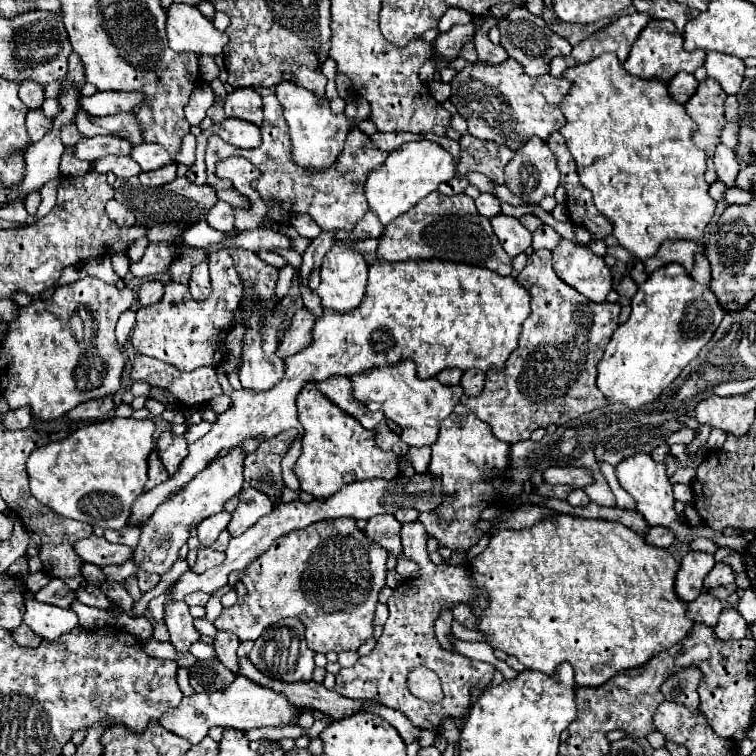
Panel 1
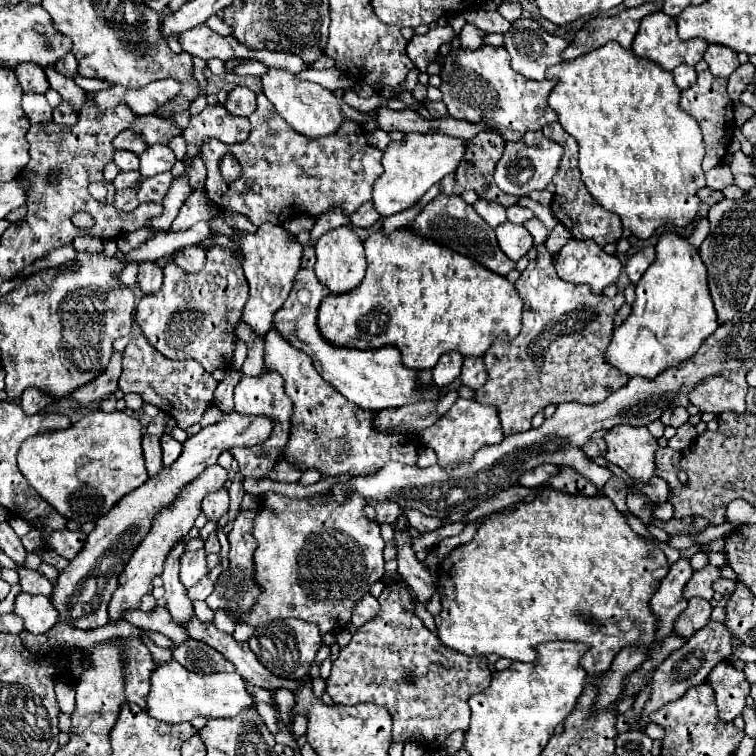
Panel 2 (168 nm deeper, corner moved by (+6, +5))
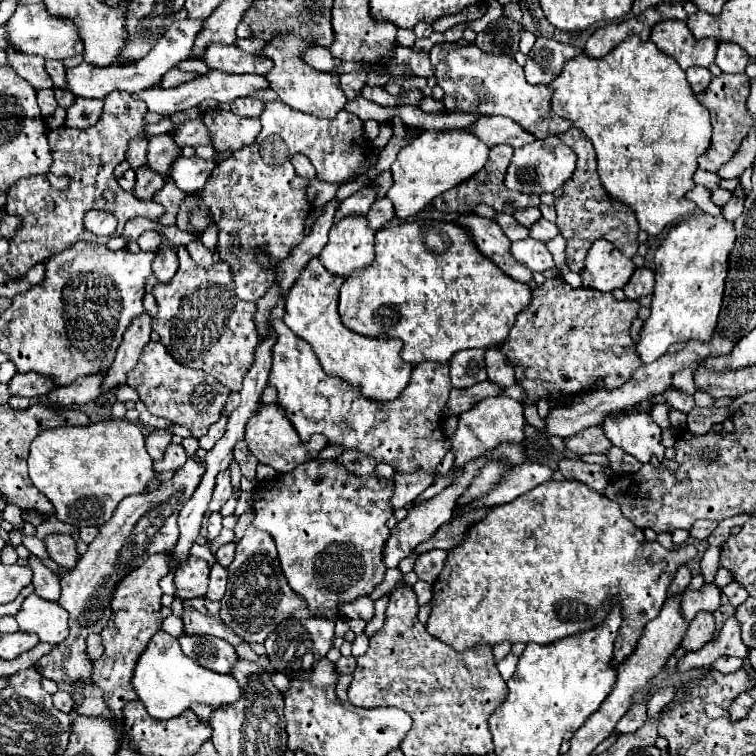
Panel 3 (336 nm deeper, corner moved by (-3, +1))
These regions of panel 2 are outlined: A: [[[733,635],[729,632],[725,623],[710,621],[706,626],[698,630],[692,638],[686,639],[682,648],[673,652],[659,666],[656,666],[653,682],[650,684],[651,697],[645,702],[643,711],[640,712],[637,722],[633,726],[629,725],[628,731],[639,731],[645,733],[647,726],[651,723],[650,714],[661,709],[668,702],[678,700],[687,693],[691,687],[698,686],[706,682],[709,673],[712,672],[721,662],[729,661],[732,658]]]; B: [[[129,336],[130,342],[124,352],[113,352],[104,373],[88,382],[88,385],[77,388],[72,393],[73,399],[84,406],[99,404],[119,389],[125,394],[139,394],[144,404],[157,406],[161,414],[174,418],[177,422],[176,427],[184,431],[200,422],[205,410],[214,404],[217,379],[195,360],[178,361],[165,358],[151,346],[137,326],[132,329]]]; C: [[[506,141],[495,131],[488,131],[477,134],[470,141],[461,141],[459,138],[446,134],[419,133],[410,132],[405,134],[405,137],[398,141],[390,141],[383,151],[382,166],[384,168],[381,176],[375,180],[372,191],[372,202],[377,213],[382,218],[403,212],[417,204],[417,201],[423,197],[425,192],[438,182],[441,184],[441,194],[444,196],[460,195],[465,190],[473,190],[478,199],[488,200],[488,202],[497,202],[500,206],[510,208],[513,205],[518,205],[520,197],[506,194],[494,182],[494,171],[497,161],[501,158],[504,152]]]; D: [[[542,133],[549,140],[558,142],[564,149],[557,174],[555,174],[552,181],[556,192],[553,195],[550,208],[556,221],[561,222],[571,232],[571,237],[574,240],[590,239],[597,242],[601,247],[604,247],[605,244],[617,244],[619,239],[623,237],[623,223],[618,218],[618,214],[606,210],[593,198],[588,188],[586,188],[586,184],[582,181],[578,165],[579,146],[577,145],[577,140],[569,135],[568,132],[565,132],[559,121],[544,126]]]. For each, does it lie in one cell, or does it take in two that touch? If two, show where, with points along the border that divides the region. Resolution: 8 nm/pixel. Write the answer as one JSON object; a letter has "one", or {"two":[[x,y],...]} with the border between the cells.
{"A":"one","B":{"two":[[123,353],[121,373],[117,381],[118,388]]},"C":{"two":[[466,141],[464,155],[455,169],[439,182]]},"D":"one"}

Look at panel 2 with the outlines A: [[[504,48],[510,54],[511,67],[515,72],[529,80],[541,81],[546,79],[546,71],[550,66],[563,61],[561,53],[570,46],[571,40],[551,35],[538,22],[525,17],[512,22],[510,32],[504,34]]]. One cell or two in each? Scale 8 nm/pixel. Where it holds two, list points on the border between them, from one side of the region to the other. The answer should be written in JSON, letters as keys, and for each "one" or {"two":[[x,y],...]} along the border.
{"A":"one"}

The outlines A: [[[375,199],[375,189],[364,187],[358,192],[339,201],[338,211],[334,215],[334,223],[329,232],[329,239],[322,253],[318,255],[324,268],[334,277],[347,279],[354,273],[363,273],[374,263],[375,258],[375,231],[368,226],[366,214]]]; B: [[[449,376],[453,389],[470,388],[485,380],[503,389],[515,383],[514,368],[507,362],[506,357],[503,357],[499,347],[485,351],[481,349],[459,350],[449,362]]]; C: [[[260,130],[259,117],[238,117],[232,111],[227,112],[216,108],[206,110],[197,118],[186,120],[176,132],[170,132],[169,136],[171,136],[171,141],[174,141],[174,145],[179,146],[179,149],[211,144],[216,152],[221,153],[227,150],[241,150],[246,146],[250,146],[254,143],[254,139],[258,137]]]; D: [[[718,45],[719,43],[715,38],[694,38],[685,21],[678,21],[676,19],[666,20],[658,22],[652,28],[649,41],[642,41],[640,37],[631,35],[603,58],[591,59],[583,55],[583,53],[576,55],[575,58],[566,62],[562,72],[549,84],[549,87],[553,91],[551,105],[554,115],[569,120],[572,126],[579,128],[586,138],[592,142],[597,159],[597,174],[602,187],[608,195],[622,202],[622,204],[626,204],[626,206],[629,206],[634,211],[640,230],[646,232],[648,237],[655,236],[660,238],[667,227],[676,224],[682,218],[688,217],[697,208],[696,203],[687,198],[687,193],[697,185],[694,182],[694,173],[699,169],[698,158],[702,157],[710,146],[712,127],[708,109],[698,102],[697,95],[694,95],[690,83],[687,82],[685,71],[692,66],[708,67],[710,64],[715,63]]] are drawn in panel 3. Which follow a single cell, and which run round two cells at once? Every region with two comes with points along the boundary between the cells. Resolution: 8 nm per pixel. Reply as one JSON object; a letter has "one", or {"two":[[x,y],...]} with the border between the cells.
{"A":{"two":[[364,217],[362,215],[347,215],[334,223]]},"B":{"two":[[485,351],[483,361],[487,379]]},"C":{"two":[[200,116],[206,130],[211,143]]},"D":{"two":[[649,41],[669,55],[685,70]]}}

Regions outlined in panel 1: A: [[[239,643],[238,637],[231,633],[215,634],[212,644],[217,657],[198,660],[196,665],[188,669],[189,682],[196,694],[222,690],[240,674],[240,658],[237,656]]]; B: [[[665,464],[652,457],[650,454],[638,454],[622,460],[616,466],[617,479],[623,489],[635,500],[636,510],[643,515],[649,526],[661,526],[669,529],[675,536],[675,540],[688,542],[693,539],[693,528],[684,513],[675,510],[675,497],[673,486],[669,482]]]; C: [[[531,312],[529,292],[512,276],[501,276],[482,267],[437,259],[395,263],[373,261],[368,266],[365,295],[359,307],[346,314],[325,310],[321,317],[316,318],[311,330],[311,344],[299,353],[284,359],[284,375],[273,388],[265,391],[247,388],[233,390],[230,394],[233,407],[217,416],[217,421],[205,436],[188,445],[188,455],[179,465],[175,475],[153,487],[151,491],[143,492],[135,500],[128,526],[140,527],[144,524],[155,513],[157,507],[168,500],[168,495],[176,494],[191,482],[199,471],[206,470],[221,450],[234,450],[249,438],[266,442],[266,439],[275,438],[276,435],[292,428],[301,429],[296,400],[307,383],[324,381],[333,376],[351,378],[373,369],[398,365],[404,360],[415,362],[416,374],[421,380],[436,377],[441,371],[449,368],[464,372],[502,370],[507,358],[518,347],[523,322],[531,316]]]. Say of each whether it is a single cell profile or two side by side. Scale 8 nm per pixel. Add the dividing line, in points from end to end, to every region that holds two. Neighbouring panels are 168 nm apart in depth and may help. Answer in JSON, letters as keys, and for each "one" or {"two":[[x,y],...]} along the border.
{"A":{"two":[[215,658],[218,658],[236,675]]},"B":"one","C":"one"}

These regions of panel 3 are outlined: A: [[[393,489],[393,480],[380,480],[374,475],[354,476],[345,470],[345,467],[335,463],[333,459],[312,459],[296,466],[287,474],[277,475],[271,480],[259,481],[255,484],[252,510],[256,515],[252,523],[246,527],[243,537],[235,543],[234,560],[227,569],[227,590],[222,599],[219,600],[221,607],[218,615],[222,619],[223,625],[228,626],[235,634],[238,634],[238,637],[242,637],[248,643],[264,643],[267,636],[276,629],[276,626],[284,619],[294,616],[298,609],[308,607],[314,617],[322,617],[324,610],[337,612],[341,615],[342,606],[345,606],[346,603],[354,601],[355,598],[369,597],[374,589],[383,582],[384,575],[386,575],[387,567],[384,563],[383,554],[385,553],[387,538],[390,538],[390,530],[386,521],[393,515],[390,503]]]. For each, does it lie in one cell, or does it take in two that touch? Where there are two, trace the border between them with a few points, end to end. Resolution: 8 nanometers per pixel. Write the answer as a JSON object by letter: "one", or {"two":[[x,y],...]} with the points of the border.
{"A":{"two":[[250,524],[265,531],[273,540],[282,575],[289,587],[305,601],[307,606]]}}

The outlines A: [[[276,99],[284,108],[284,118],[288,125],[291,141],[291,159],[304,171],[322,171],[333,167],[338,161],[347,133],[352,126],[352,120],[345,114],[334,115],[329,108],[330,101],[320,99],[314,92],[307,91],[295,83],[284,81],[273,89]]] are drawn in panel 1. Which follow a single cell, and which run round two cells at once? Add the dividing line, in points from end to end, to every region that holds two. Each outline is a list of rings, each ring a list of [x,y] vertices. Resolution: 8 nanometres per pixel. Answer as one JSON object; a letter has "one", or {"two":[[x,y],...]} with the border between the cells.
{"A":"one"}

